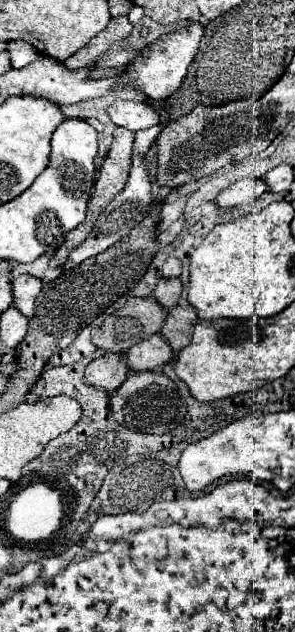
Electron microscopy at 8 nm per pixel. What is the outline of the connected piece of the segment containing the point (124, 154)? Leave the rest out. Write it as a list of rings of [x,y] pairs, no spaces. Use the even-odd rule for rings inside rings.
[[[116,127],[112,147],[110,147],[110,151],[108,151],[108,155],[106,155],[106,159],[104,159],[104,165],[102,165],[100,171],[98,171],[98,177],[96,177],[96,183],[94,183],[94,193],[90,195],[86,219],[84,219],[76,229],[72,229],[72,233],[68,233],[68,237],[66,237],[64,243],[62,243],[62,247],[60,247],[60,249],[56,251],[56,255],[50,259],[50,267],[52,267],[52,269],[54,269],[54,267],[60,267],[60,265],[68,259],[68,253],[70,253],[72,247],[84,243],[84,239],[86,239],[88,233],[92,231],[92,225],[94,225],[96,217],[100,215],[100,211],[114,199],[116,193],[120,193],[120,189],[124,189],[124,185],[126,185],[126,181],[128,181],[128,171],[130,171],[130,165],[132,165],[132,161],[130,161],[130,157],[132,157],[132,141],[134,141],[134,131],[130,131],[130,129],[126,129],[126,127]]]

